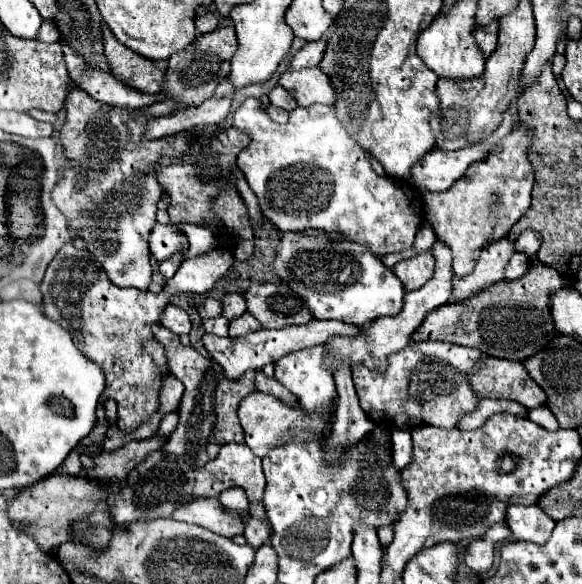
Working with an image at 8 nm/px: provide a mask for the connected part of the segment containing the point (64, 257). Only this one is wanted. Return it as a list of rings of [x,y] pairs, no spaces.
[[[74,242],[64,244],[50,262],[46,276],[40,284],[44,294],[44,314],[70,332],[74,344],[106,372],[106,390],[102,402],[114,400],[118,404],[118,428],[124,432],[136,430],[154,412],[160,410],[160,392],[164,378],[168,376],[152,356],[144,350],[144,344],[152,340],[152,326],[160,326],[160,316],[174,294],[206,294],[212,286],[230,270],[234,262],[232,252],[210,250],[206,254],[184,260],[172,280],[160,294],[146,294],[132,288],[114,286],[104,268],[96,264],[94,256]]]

